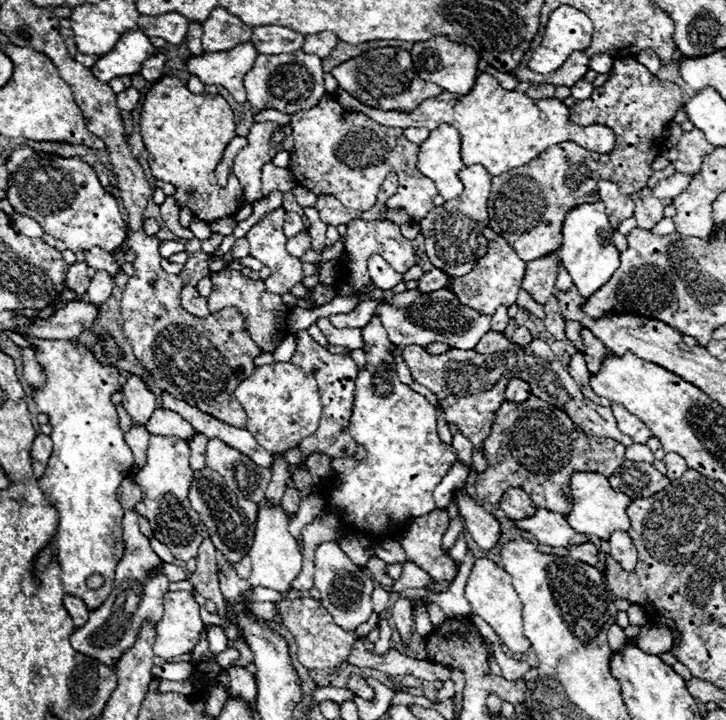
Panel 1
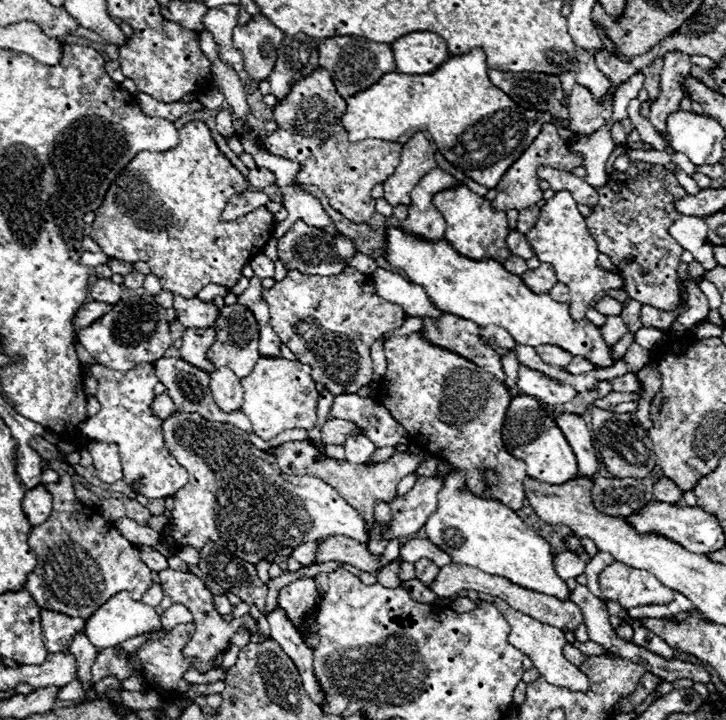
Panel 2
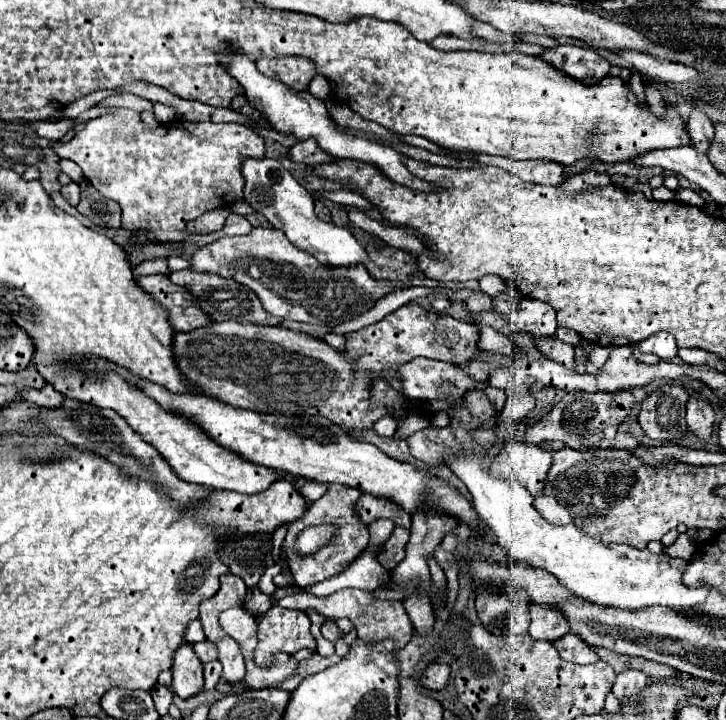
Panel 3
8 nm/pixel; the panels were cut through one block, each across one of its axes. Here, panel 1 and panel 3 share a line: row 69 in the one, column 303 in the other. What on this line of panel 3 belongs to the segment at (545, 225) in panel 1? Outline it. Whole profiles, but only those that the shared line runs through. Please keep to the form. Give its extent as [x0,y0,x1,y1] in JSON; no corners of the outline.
[254,606,316,668]

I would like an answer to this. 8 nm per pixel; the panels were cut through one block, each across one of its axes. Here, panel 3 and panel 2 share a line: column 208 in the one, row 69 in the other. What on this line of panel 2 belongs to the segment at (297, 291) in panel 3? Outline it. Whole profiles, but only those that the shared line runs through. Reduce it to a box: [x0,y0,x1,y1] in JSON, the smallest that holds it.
[234,16,284,82]

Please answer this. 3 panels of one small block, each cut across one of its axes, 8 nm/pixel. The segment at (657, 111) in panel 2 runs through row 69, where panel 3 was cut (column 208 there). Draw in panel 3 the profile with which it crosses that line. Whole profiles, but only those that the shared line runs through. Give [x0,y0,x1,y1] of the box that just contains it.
[204,660,222,690]

